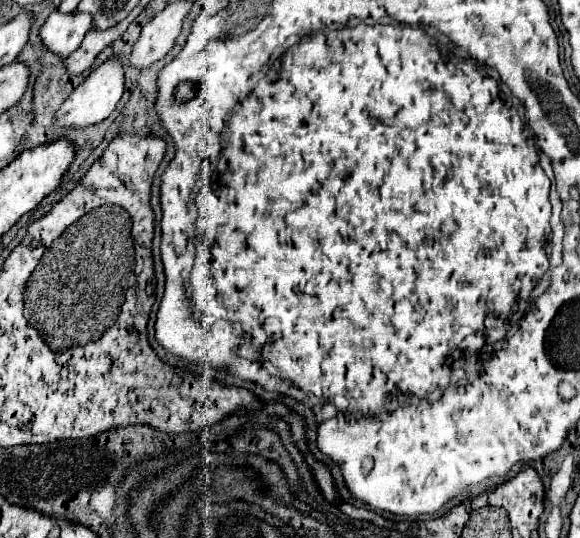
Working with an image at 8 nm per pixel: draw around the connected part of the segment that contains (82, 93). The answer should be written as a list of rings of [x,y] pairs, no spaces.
[[[113,55],[105,63],[101,63],[95,71],[91,71],[83,79],[83,83],[65,99],[65,103],[57,111],[57,127],[63,129],[63,133],[67,133],[69,129],[95,125],[95,123],[107,119],[113,113],[113,109],[117,107],[123,93],[125,93],[125,67],[121,63],[121,57]]]

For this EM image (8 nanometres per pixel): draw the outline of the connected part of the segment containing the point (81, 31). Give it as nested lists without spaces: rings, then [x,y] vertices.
[[[55,9],[47,23],[41,29],[41,39],[45,47],[61,57],[69,57],[71,51],[75,51],[85,33],[93,27],[93,17],[91,13],[63,13]]]

